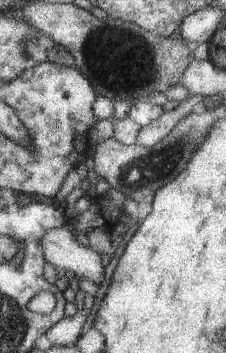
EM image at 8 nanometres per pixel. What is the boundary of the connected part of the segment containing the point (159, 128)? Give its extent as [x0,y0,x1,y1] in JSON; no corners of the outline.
[134,94,203,147]

